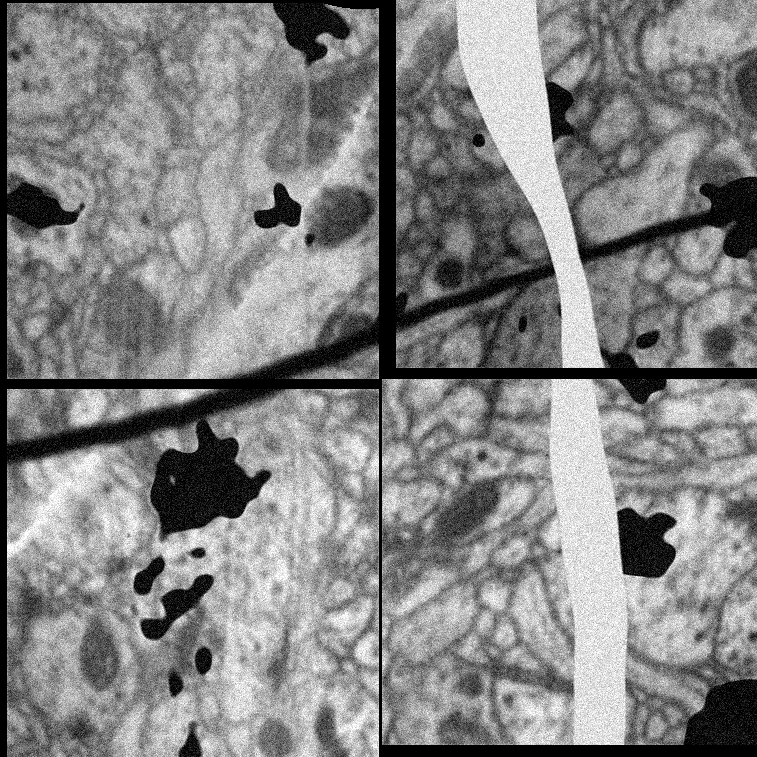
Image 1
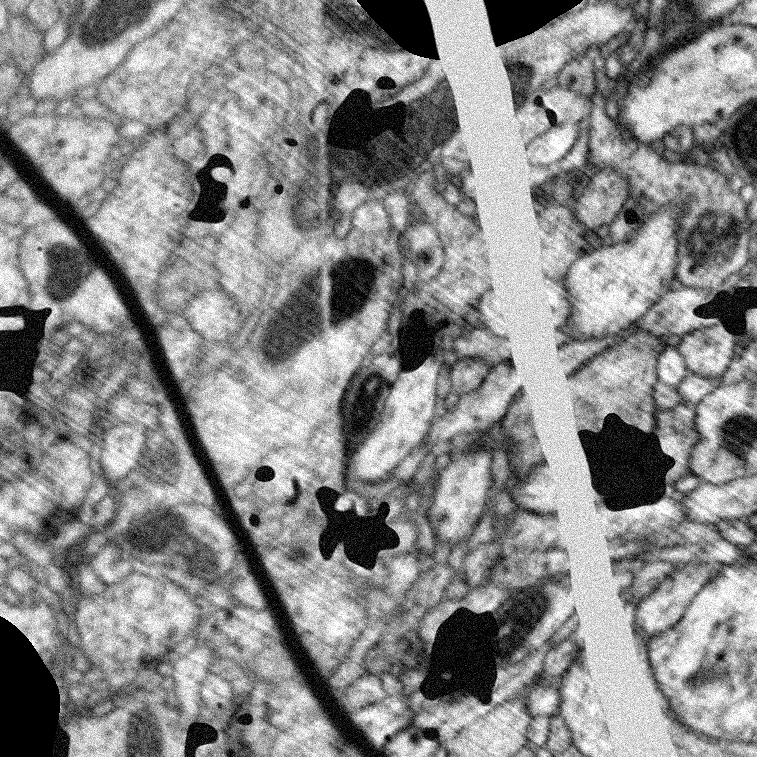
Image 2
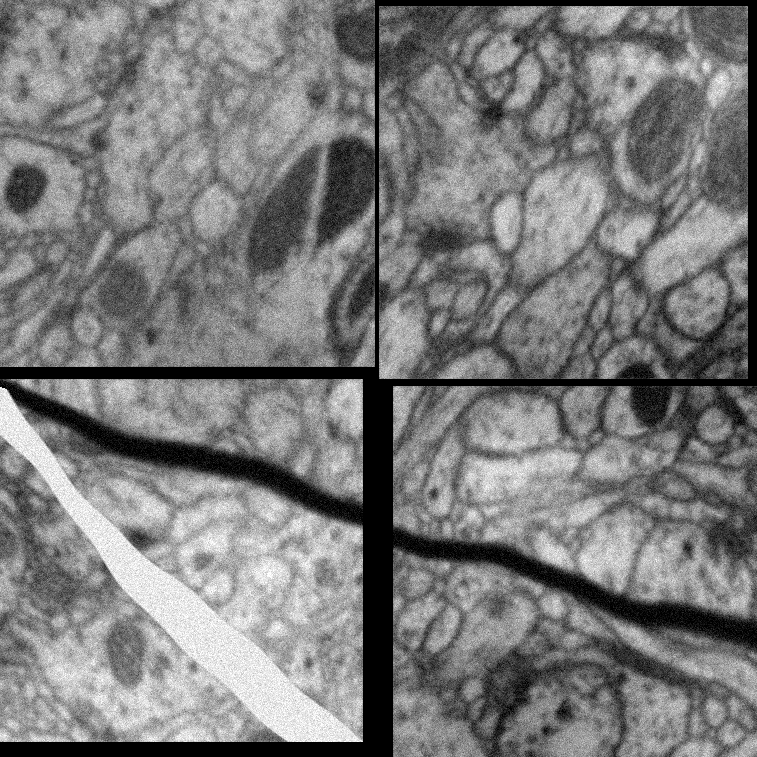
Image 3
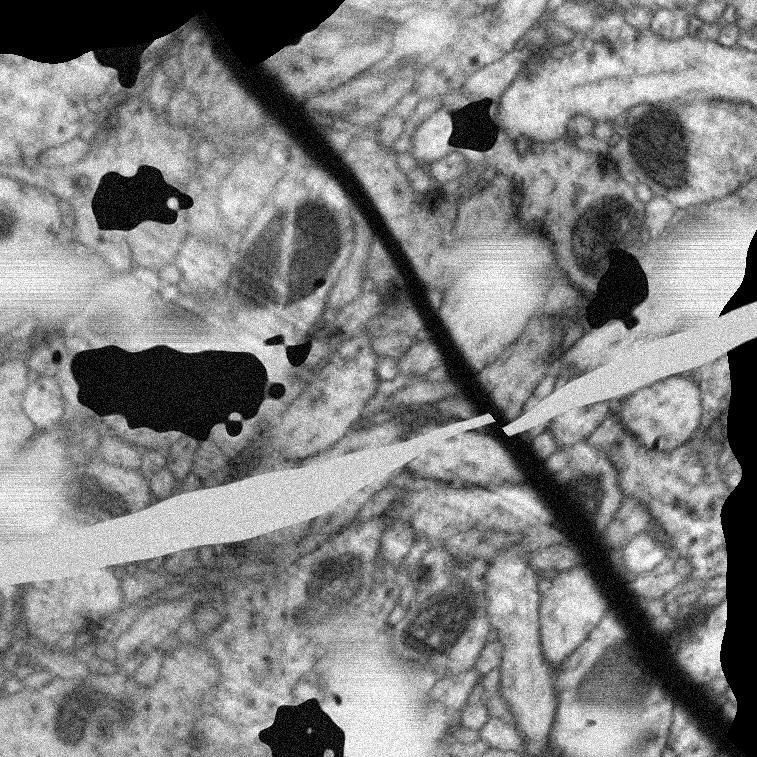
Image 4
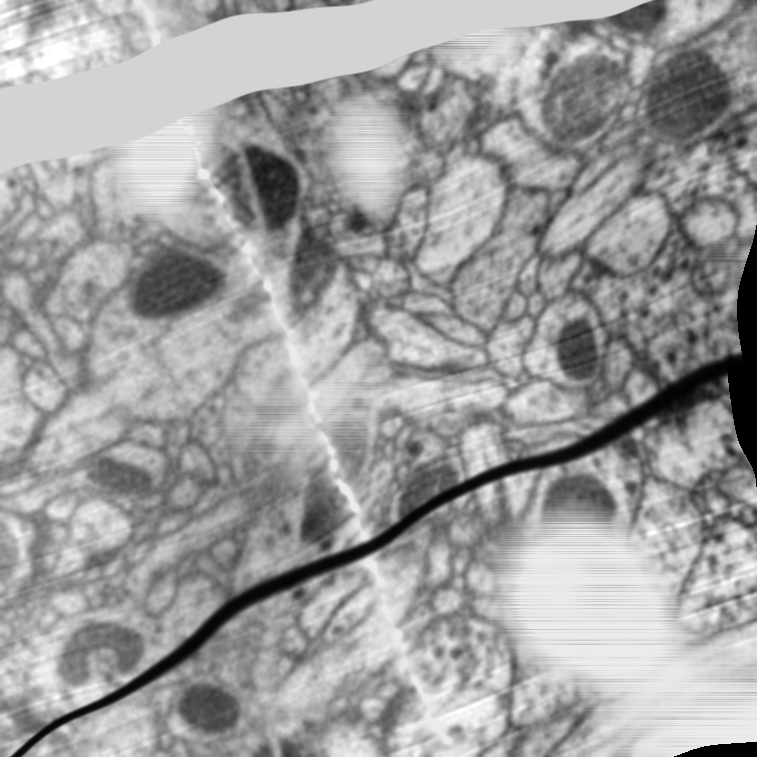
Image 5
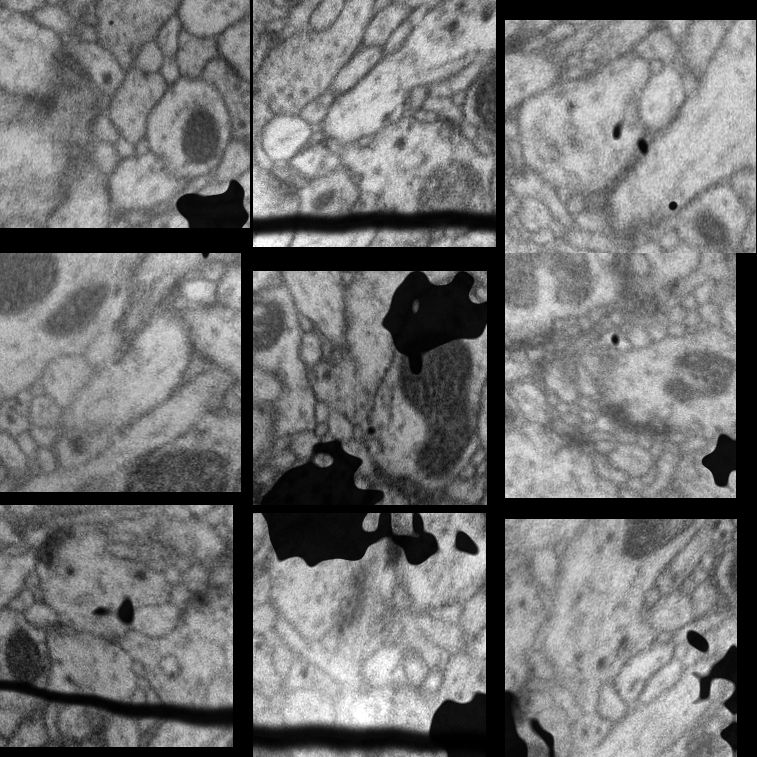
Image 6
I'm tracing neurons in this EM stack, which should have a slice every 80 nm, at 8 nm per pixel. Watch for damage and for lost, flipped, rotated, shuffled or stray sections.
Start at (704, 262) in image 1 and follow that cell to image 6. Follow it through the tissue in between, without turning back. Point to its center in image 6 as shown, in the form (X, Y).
(192, 52)

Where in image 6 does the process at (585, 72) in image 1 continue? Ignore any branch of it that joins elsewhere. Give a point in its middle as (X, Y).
(285, 138)

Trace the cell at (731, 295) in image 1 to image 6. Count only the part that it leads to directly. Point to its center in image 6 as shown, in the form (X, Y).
(191, 134)

